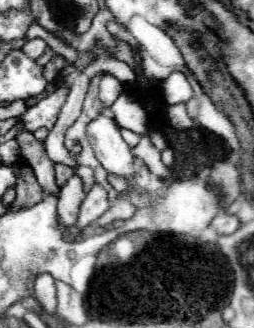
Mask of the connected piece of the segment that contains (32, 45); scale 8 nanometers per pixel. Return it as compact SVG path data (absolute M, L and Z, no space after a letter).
M31 39L21 47L21 51L27 55L43 55L45 49L47 49L47 43L43 39Z

